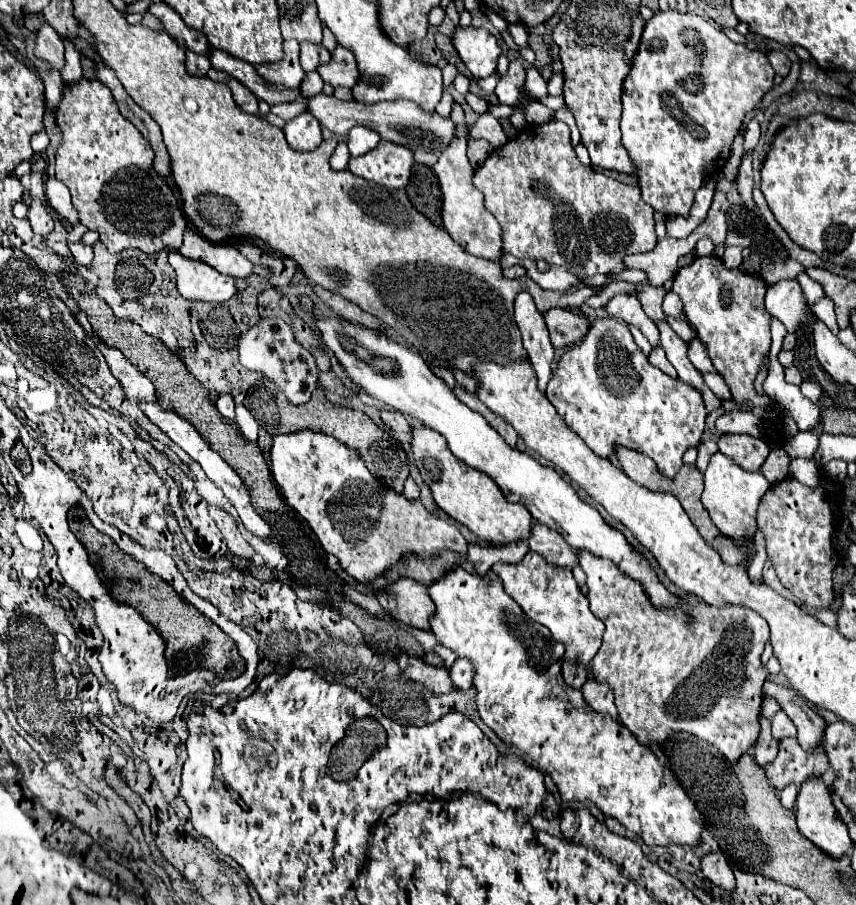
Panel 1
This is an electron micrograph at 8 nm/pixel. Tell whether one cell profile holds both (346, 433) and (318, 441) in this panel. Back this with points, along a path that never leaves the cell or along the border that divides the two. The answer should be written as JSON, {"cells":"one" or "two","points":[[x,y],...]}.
{"cells":"two","points":[[273,437],[276,434],[307,429],[334,436],[336,440],[345,444],[349,449],[356,451],[364,461],[366,468],[377,479]]}

